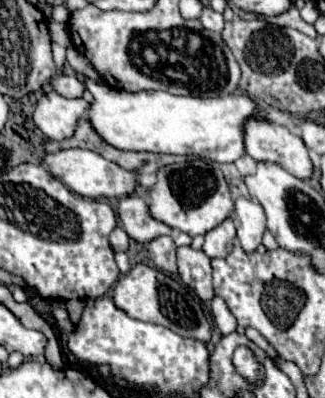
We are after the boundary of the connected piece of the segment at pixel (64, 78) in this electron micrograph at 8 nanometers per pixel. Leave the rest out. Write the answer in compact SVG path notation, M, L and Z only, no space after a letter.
M63 71L53 79L53 89L63 97L81 97L85 83L81 83L75 73Z

